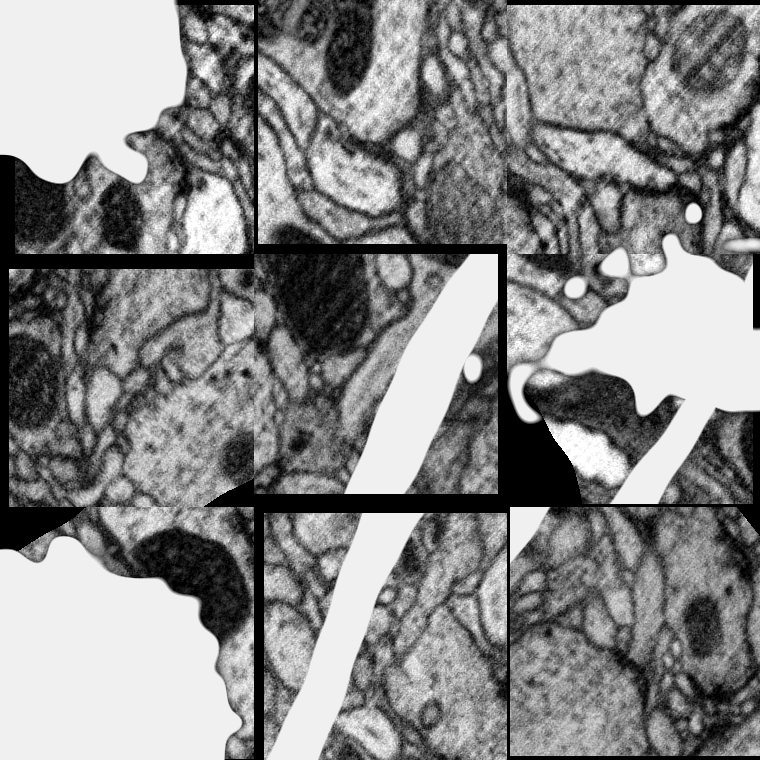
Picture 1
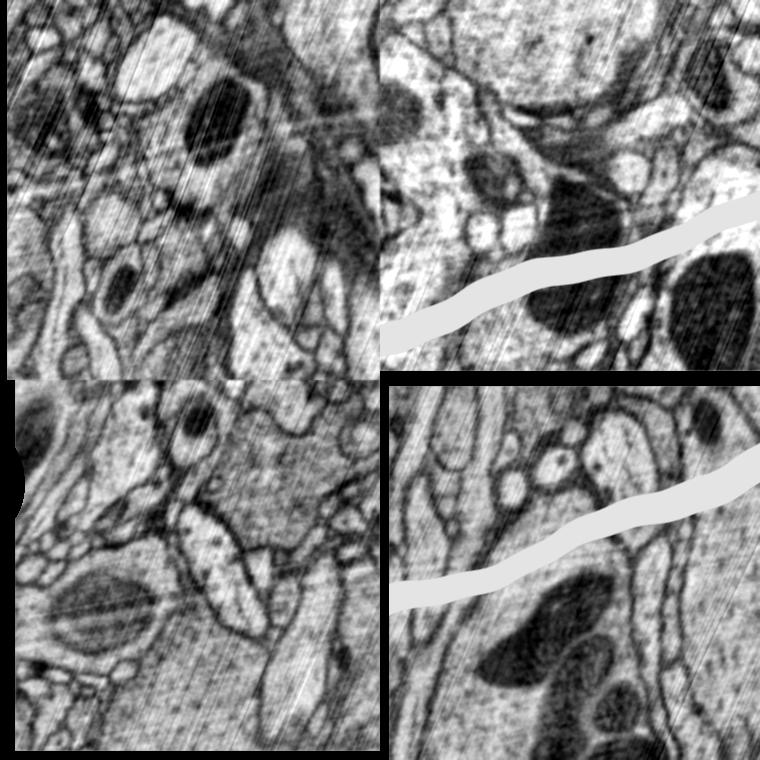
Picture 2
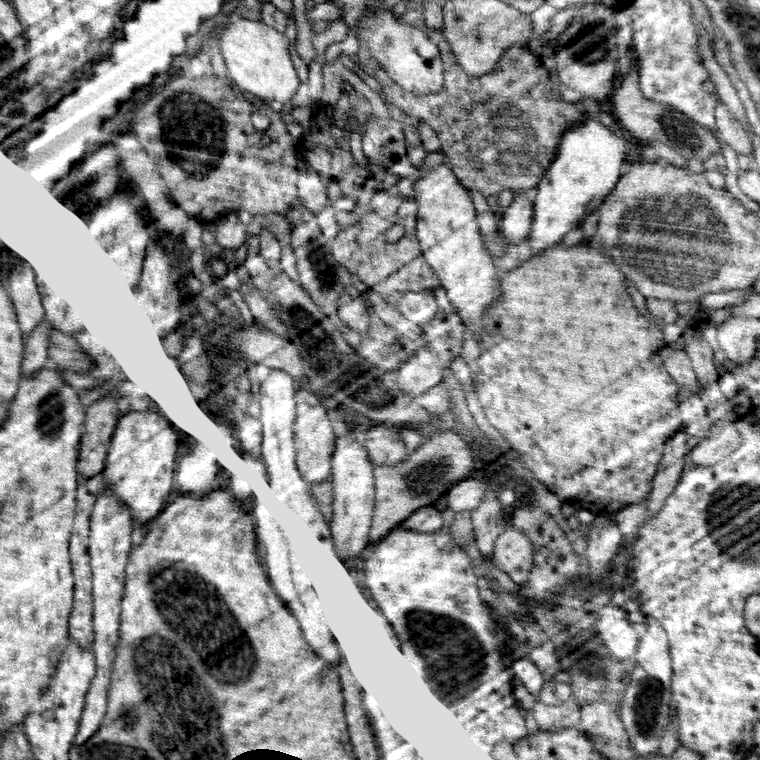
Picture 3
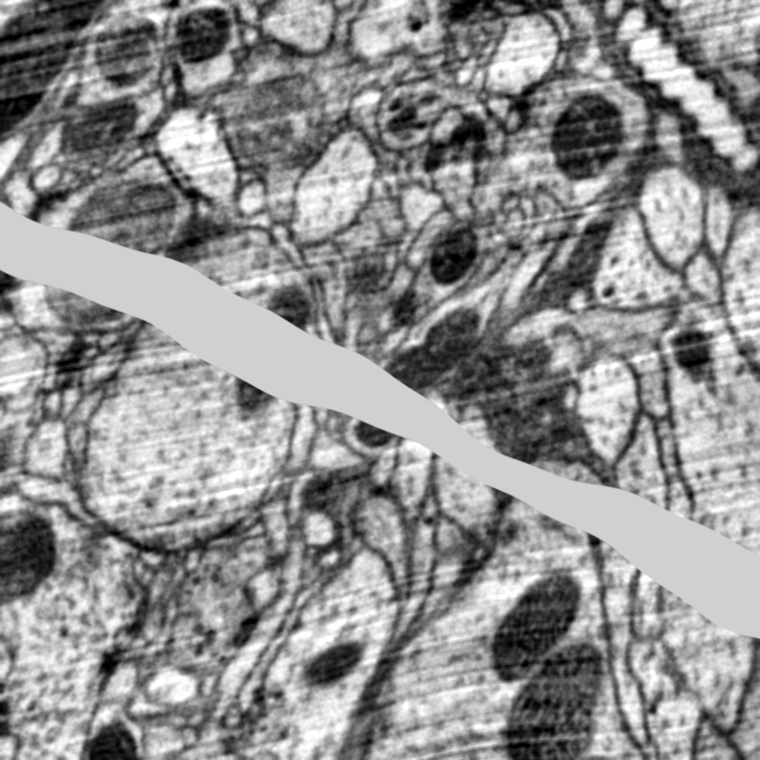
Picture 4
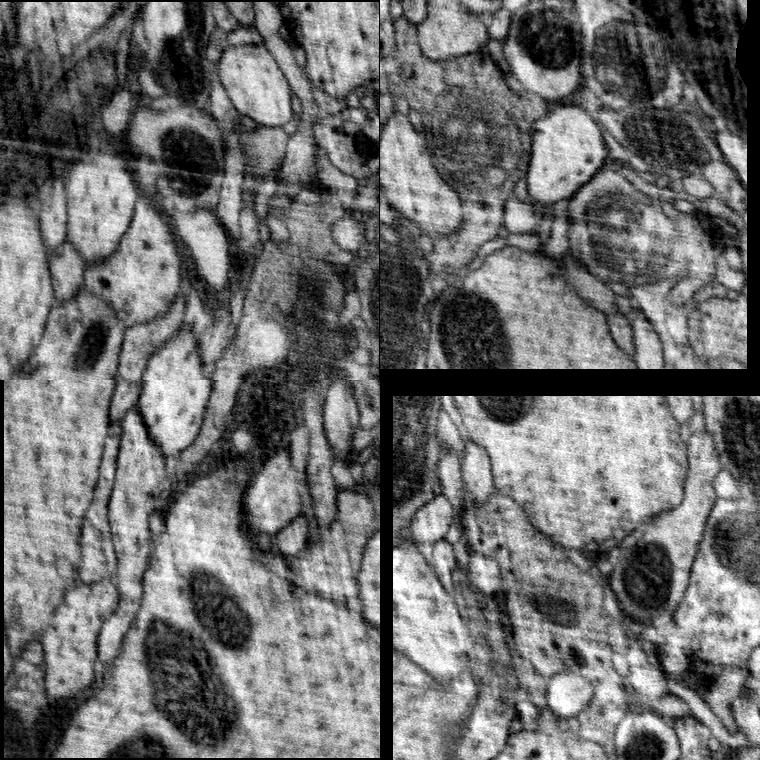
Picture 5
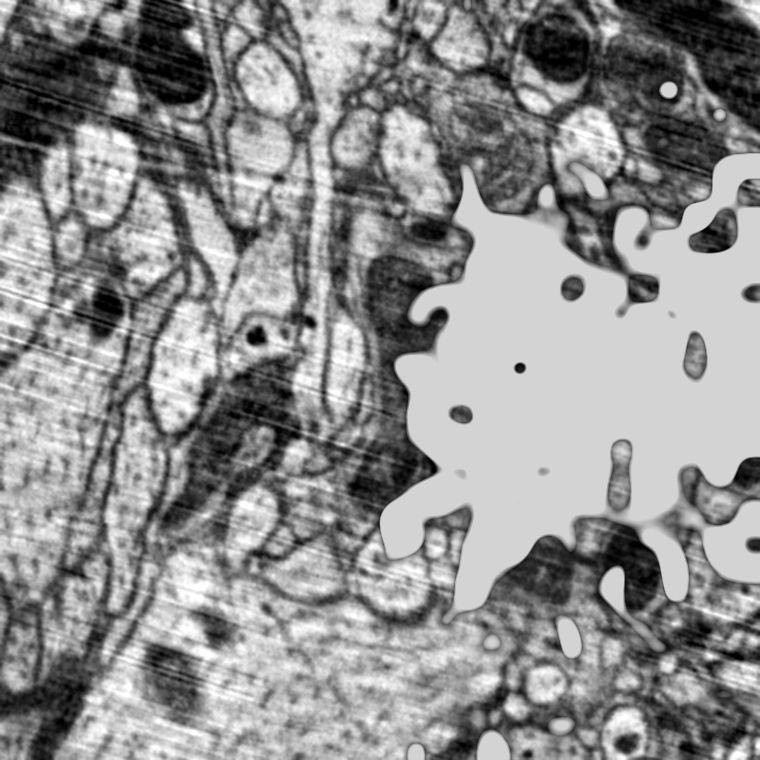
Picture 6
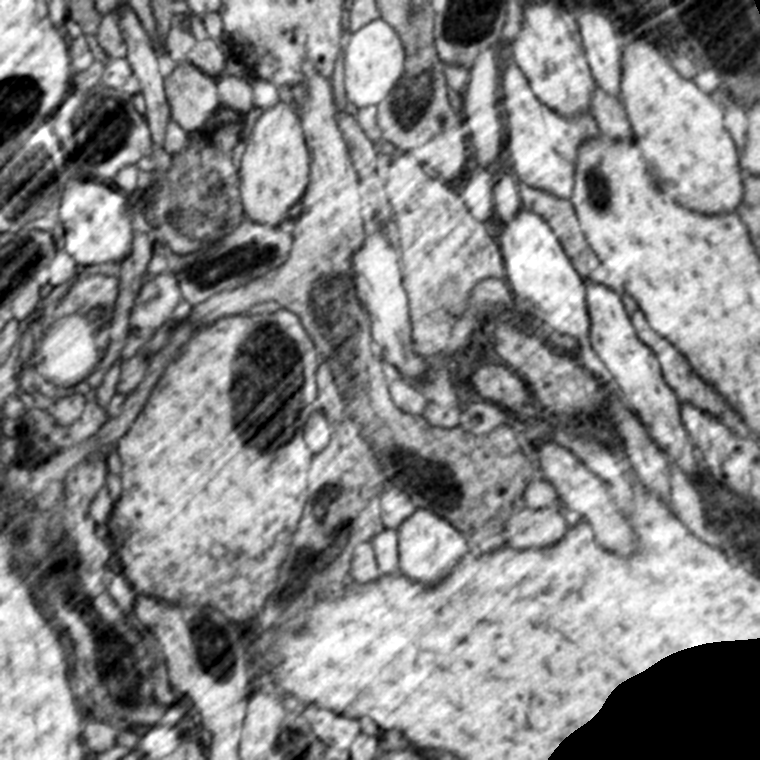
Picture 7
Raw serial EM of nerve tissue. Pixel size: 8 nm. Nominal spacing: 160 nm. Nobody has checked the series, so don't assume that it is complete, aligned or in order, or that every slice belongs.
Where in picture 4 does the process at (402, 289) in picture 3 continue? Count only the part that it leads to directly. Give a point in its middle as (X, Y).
(380, 220)

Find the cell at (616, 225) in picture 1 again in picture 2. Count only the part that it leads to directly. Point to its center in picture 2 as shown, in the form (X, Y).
(259, 563)

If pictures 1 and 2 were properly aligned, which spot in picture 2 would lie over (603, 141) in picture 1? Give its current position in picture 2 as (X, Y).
(226, 610)

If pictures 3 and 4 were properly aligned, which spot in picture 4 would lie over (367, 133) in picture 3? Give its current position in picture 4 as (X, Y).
(417, 114)

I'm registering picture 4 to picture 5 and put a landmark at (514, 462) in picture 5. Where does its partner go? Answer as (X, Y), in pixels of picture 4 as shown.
(244, 475)

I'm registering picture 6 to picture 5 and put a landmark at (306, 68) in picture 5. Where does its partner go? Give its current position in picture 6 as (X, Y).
(307, 67)

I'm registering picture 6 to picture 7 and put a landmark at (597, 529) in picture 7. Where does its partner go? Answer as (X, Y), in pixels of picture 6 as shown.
(227, 595)

